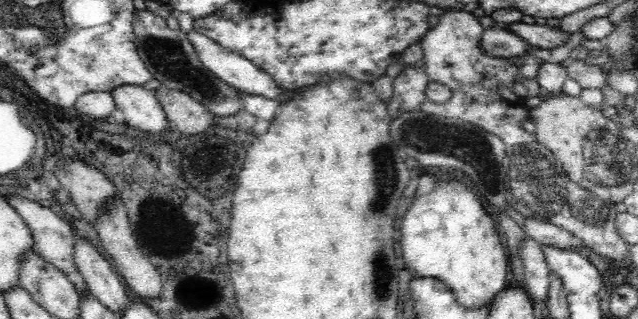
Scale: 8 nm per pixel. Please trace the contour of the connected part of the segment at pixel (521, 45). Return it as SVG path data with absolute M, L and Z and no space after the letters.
M494 23L481 37L481 48L489 56L510 58L523 54L528 43L515 33L507 31L502 24Z

